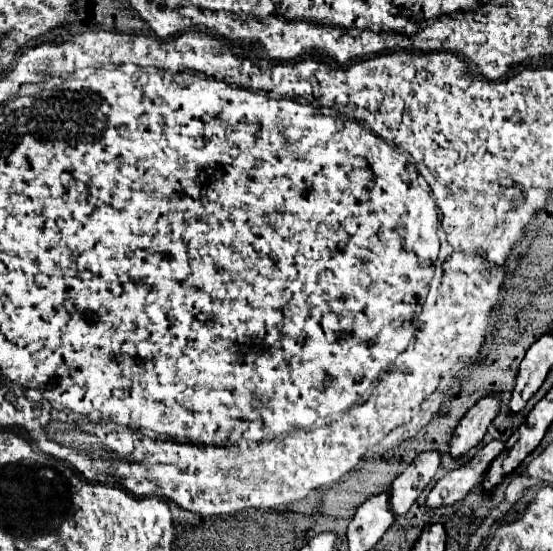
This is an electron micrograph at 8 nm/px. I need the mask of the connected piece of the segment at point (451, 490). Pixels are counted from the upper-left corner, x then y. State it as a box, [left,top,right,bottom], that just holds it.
[426,441,504,509]

